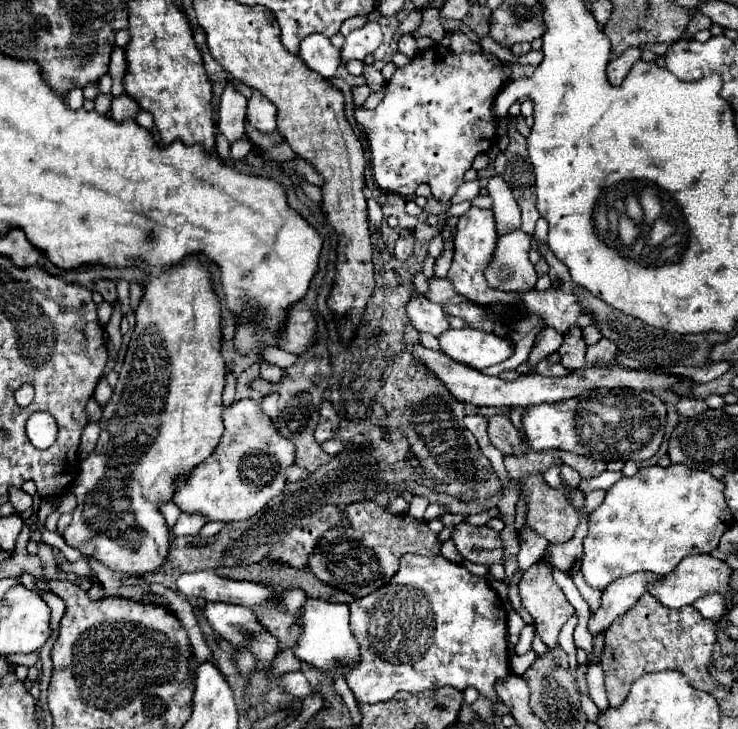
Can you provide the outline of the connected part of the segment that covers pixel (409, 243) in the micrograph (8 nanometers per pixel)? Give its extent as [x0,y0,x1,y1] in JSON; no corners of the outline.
[394,234,416,260]

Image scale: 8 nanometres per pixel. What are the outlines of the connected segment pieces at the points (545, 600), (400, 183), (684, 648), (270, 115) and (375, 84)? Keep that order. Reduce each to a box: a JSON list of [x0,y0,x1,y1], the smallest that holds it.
[[520,562,574,648],[356,44,510,202],[602,592,718,708],[246,92,276,132],[364,66,384,92]]

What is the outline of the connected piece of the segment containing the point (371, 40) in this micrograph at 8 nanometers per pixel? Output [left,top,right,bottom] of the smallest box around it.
[342,22,382,64]

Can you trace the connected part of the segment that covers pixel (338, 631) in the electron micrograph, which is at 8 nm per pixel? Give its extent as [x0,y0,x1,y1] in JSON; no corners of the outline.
[294,598,360,682]

